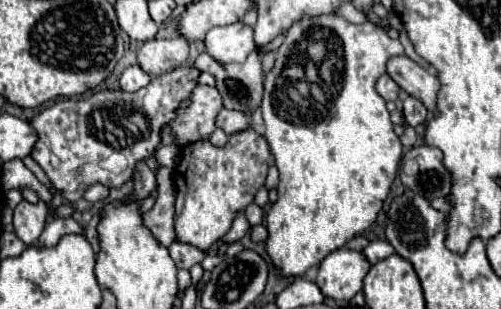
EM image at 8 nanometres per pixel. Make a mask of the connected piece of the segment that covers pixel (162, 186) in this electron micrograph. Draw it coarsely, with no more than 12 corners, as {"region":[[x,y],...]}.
{"region":[[159,166],[155,206],[143,226],[169,248],[175,184],[171,168]]}

